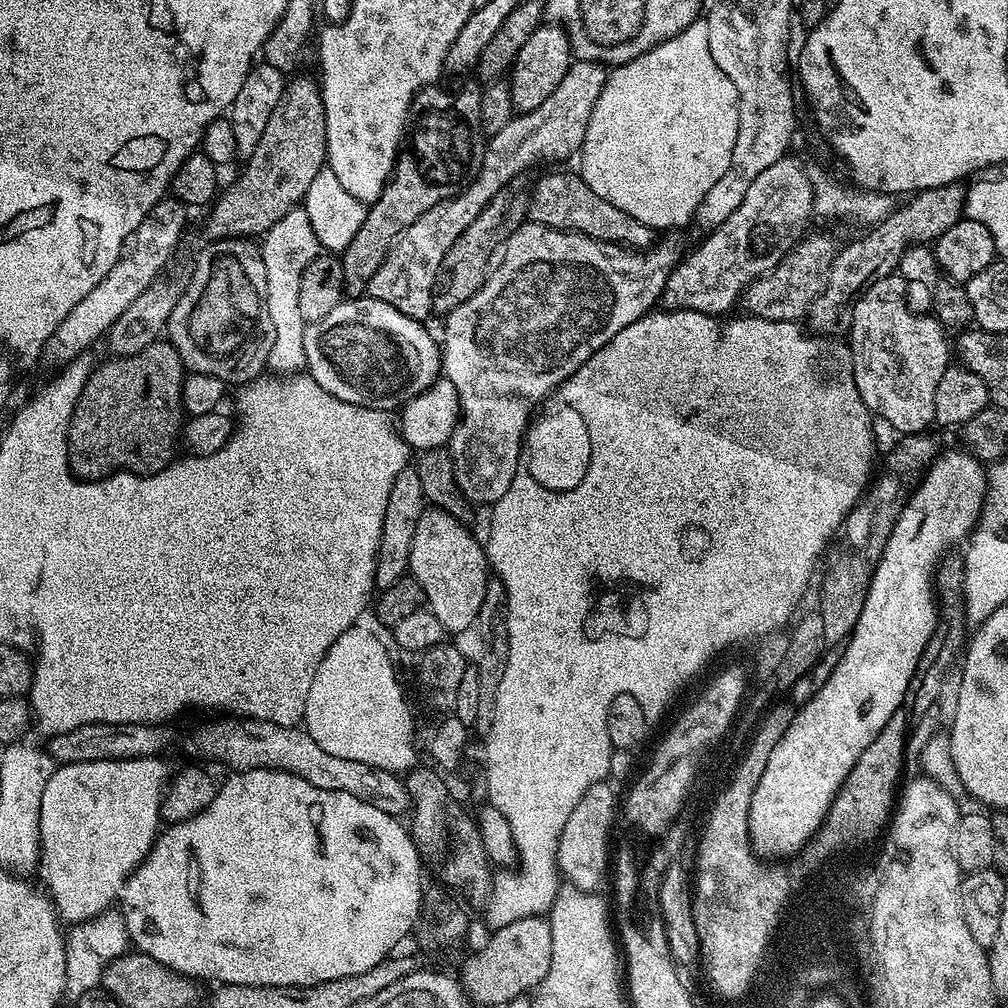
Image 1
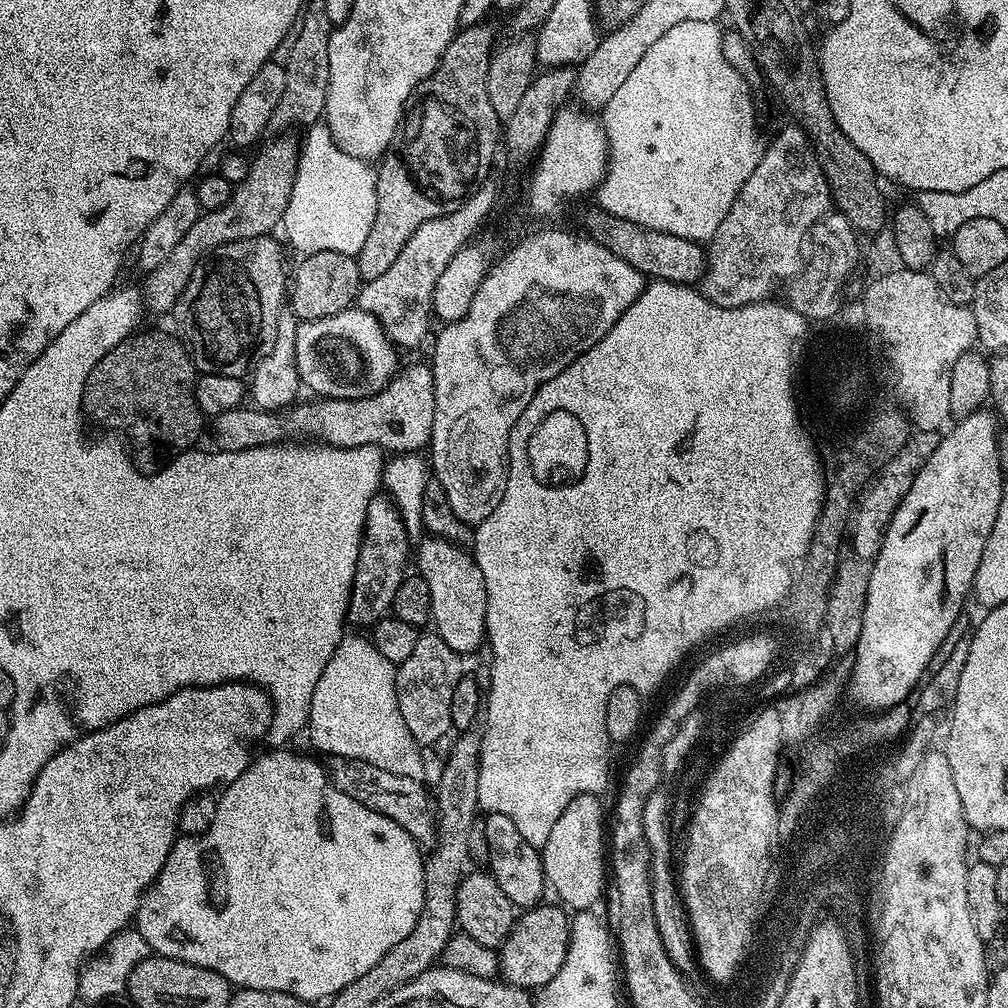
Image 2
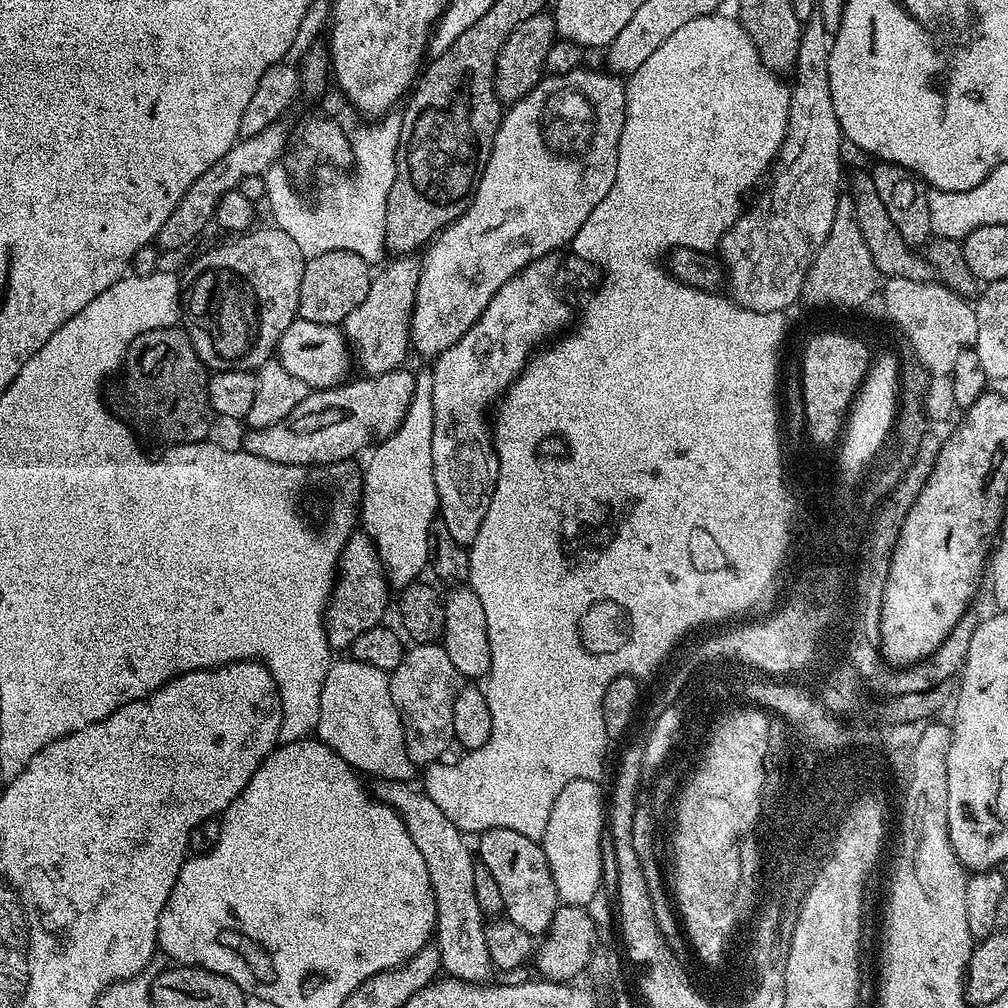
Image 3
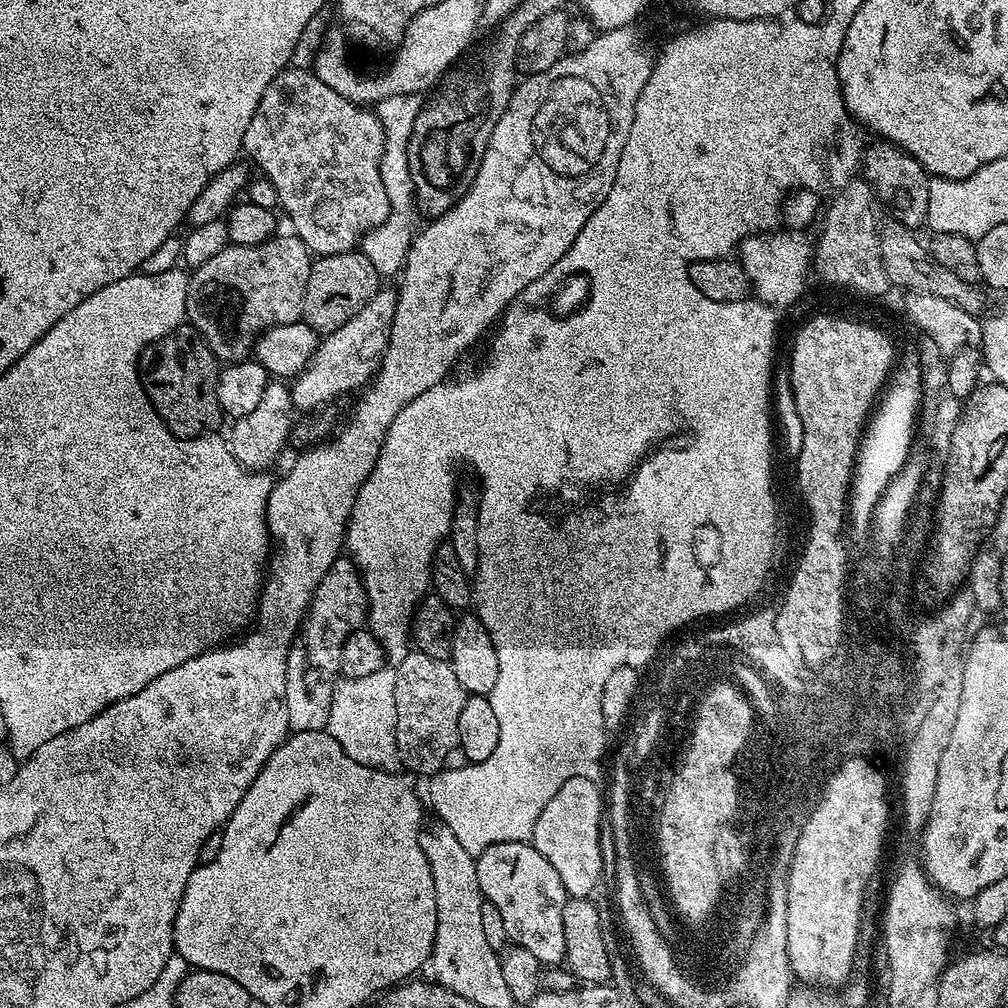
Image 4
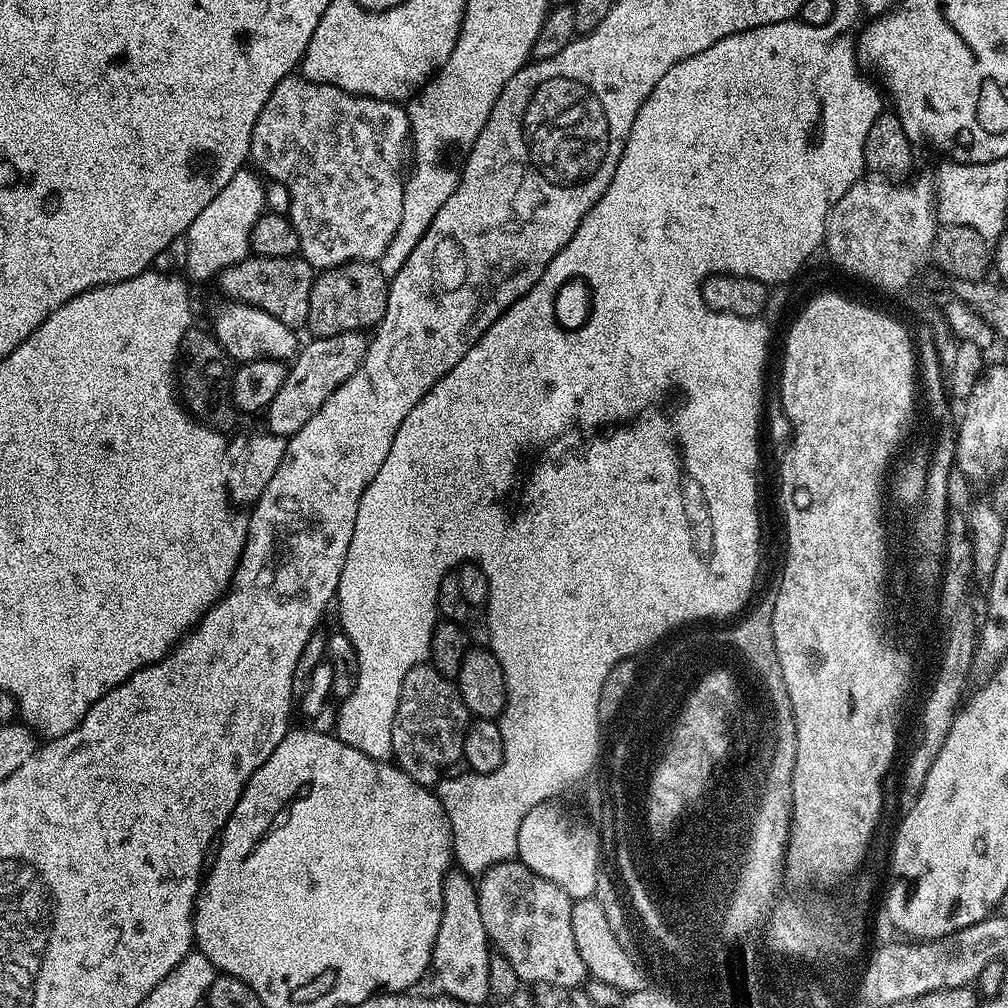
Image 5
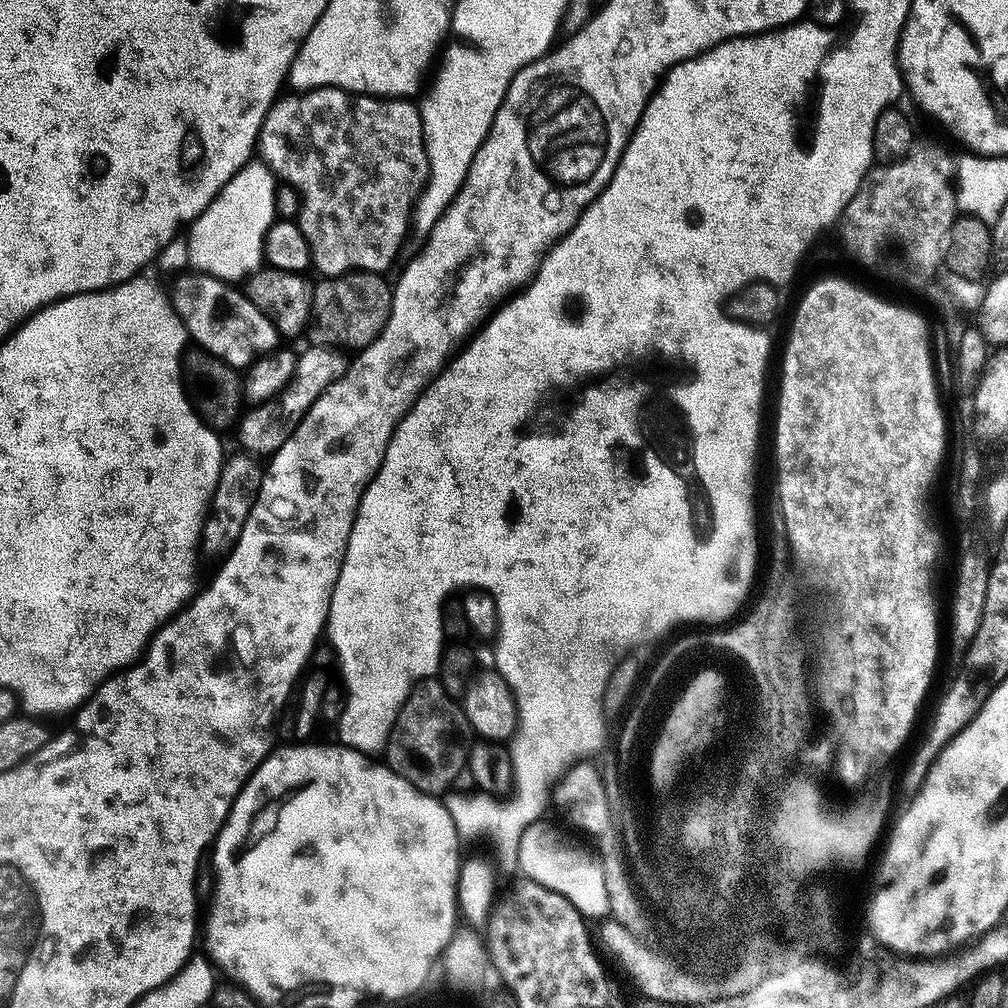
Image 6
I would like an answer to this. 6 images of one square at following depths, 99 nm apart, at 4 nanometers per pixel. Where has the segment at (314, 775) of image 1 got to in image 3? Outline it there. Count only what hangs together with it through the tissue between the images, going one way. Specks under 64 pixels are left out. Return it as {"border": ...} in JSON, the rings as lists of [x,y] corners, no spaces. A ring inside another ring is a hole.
{"border":[[[377,779],[374,788],[375,799],[381,800],[384,804],[389,804],[402,818],[410,838],[414,838],[414,846],[418,846],[418,854],[422,854],[422,862],[426,862],[426,870],[430,874],[430,886],[434,890],[436,899],[436,927],[434,929],[434,943],[440,949],[440,962],[443,971],[453,980],[464,980],[467,984],[479,984],[487,981],[488,975],[493,975],[494,969],[490,962],[490,954],[486,950],[486,917],[480,912],[478,901],[474,892],[474,859],[473,849],[468,849],[465,837],[459,828],[438,810],[435,802],[430,802],[430,798],[419,787],[414,787],[411,783],[402,781],[392,781]]]}

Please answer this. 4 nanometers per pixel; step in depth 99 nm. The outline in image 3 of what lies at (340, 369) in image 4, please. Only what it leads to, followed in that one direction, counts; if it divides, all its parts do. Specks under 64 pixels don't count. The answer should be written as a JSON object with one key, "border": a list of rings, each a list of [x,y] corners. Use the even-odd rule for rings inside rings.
{"border":[[[396,258],[393,264],[385,263],[373,275],[370,294],[366,294],[366,302],[354,310],[354,314],[347,316],[342,325],[342,331],[354,353],[354,360],[360,363],[360,368],[365,377],[371,378],[381,376],[390,370],[401,367],[405,363],[408,352],[410,356],[410,341],[412,338],[412,311],[416,305],[416,291],[420,281],[420,270],[422,267],[419,259]]]}

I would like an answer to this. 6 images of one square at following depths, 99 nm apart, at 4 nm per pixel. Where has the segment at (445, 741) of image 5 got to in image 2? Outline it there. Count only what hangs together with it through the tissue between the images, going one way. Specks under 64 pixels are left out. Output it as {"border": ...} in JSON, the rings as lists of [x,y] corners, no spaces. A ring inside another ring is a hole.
{"border":[[[420,634],[410,656],[396,669],[396,697],[403,721],[420,746],[436,744],[447,732],[453,731],[450,702],[454,686],[466,675],[461,653],[450,650],[446,642],[435,634]]]}

